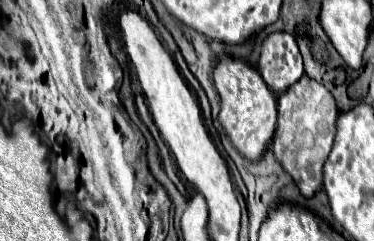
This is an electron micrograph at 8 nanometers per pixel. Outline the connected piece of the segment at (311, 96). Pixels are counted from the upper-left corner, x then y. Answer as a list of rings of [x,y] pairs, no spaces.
[[[303,76],[277,98],[277,112],[279,120],[273,136],[273,154],[279,164],[291,174],[299,192],[305,198],[311,198],[323,182],[323,164],[333,146],[335,120],[339,110],[331,92],[323,84]]]

